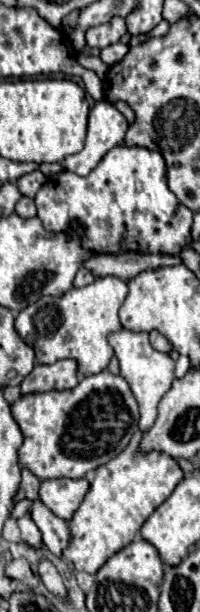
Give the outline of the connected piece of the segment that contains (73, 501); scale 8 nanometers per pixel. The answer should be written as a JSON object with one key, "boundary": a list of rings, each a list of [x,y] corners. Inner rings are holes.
{"boundary":[[[48,479],[40,485],[40,501],[64,521],[70,521],[84,501],[90,483],[86,479]]]}

